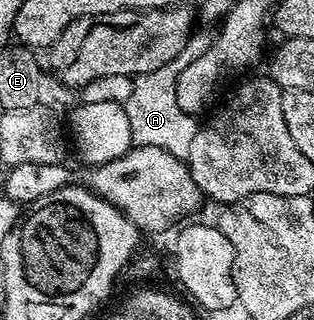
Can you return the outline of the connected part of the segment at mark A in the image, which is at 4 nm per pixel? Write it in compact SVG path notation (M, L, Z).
M195 30L190 33L184 50L180 50L180 54L172 58L172 62L164 62L160 70L152 70L143 76L133 77L132 94L128 94L124 105L131 126L132 145L156 146L173 156L189 157L192 138L196 138L200 124L195 117L184 114L184 110L180 110L180 102L176 102L176 82L184 69L192 66L192 62L196 62L196 58L200 58L200 54L204 54L208 46L214 44L214 38L213 31Z

